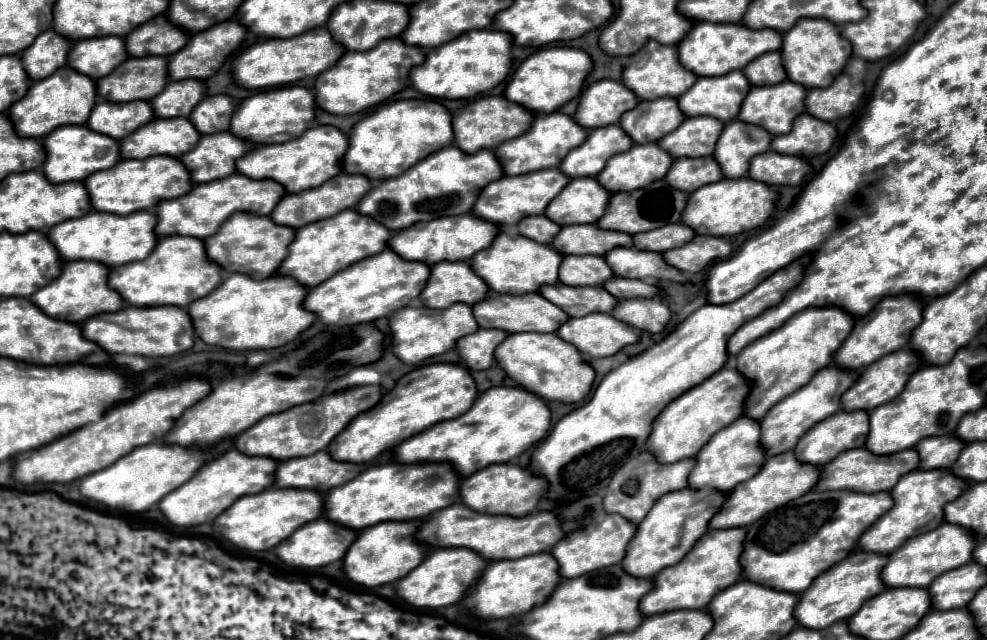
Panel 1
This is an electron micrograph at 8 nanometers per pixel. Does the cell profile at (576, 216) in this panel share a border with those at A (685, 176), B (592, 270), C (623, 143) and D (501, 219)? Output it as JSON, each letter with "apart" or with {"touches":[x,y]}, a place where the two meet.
{"A":"apart","B":"apart","C":{"touches":[583,176]},"D":{"touches":[556,195]}}

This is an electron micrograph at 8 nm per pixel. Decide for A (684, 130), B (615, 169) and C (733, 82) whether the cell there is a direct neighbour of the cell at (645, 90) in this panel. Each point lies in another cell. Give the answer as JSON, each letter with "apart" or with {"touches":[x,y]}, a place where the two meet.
{"A":"apart","B":"apart","C":{"touches":[687,89]}}

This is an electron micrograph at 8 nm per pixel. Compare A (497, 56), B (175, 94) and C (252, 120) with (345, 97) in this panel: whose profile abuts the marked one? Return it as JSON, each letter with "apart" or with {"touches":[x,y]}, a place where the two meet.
{"A":{"touches":[414,66]},"B":"apart","C":{"touches":[314,98]}}

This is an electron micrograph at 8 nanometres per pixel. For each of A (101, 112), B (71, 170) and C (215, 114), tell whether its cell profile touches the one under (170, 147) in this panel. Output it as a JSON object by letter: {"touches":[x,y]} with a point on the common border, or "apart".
{"A":{"touches":[137,128]},"B":{"touches":[119,149]},"C":{"touches":[193,126]}}

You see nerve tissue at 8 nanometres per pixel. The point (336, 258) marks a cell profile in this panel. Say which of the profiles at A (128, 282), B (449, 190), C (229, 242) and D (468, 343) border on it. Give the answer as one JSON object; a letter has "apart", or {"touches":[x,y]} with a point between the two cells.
{"A":"apart","B":{"touches":[373,219]},"C":{"touches":[287,253]},"D":"apart"}

